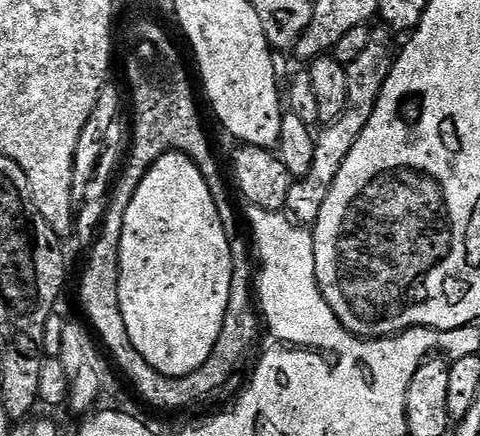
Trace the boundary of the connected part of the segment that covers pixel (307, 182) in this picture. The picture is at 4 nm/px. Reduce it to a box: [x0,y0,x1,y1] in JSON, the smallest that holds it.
[285,26,396,225]

